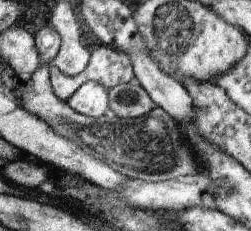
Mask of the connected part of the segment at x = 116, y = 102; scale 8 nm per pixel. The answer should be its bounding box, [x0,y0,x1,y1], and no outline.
[109,78,153,119]

